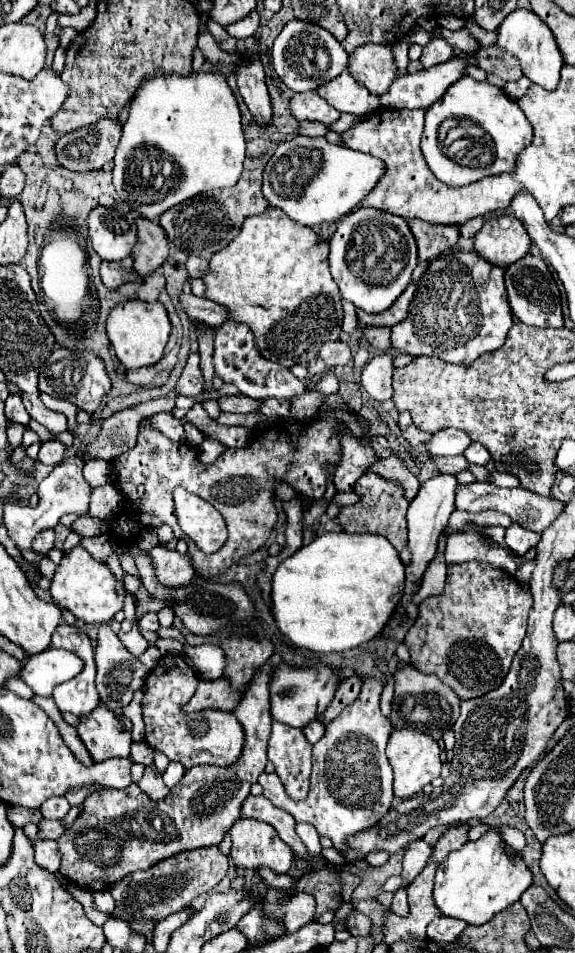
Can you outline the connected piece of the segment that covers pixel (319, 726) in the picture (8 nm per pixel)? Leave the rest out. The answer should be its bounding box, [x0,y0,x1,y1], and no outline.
[303,719,325,743]

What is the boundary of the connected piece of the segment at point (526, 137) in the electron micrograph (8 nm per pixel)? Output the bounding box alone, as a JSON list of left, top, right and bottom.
[421,75,533,187]

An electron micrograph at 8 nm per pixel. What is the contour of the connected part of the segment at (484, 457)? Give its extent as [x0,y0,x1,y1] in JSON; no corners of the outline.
[463,443,489,465]

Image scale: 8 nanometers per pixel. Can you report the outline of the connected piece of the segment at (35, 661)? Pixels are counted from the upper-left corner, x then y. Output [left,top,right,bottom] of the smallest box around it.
[21,647,83,697]

